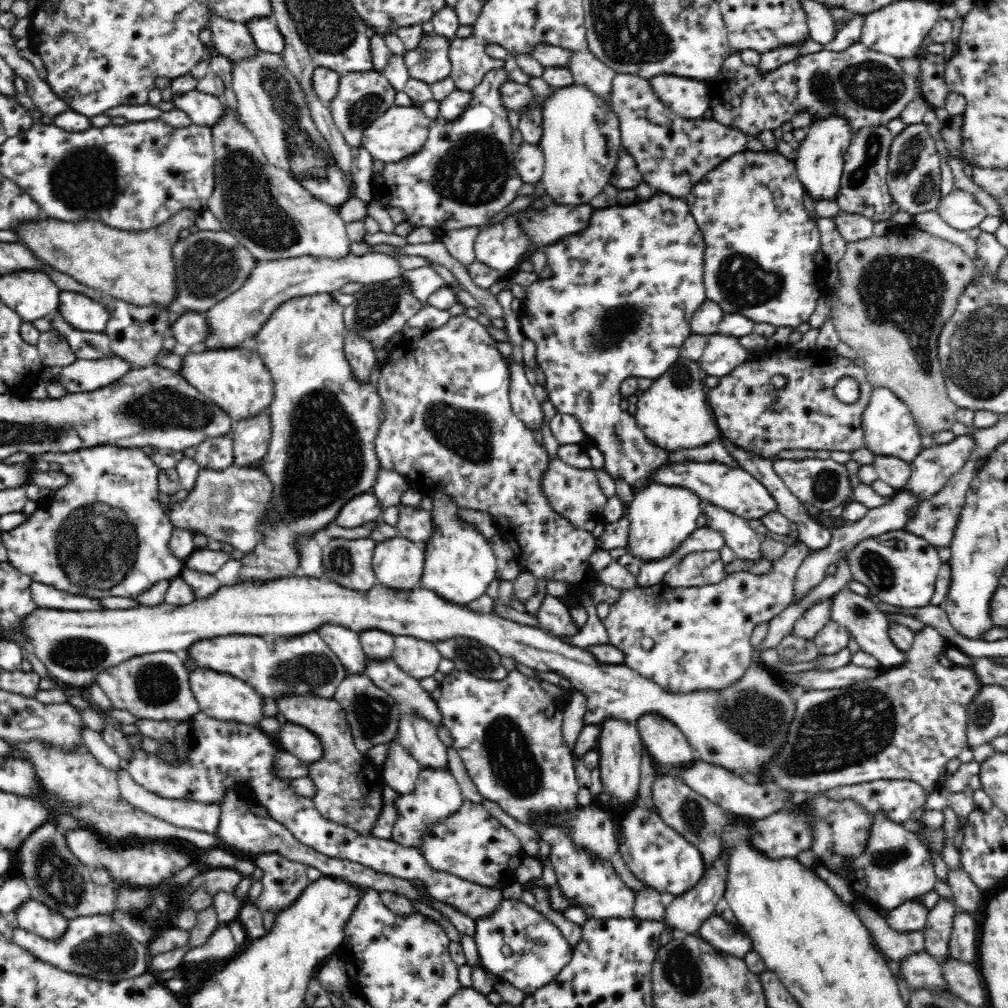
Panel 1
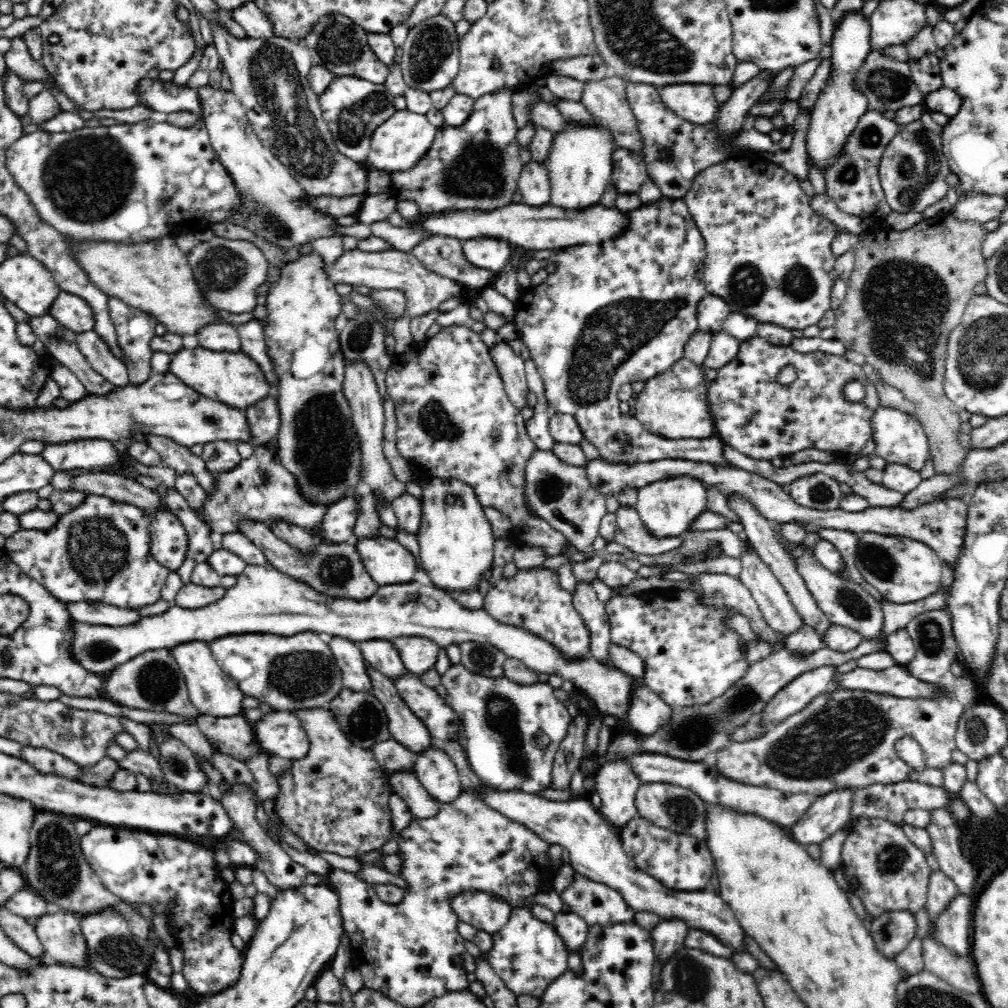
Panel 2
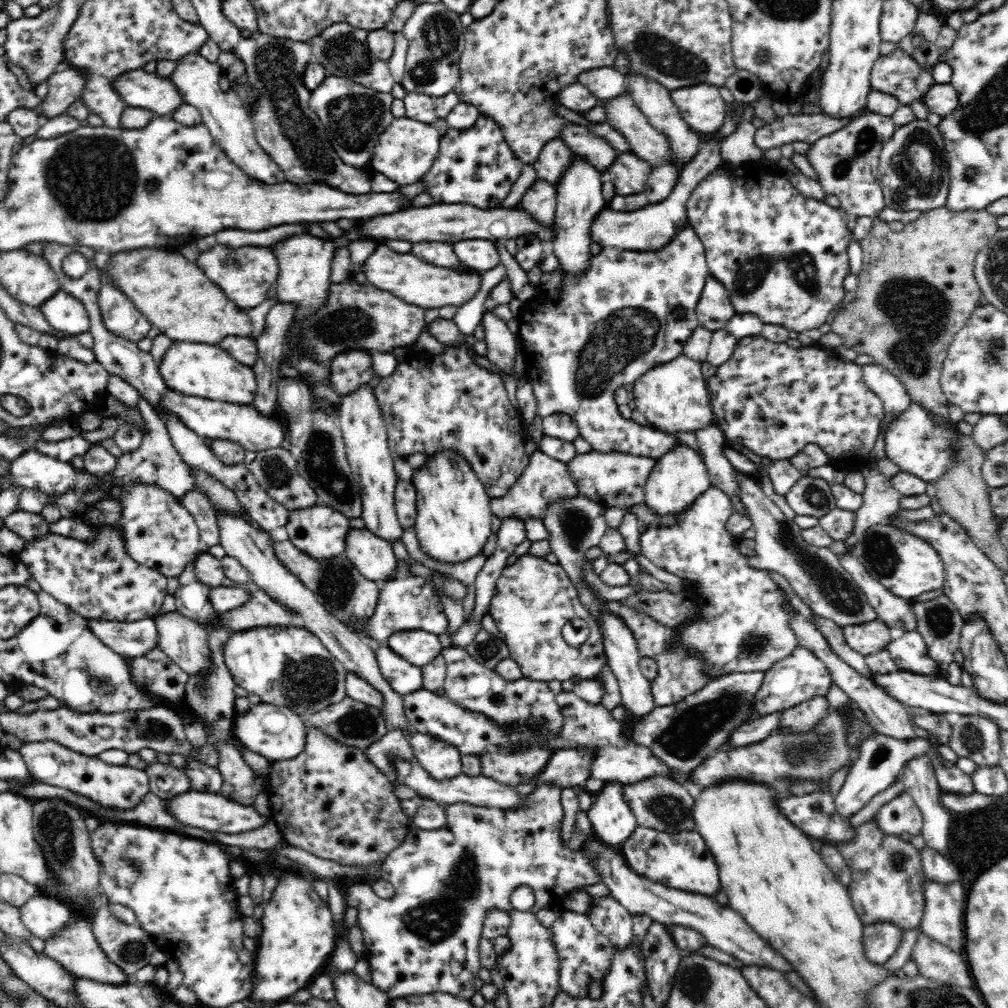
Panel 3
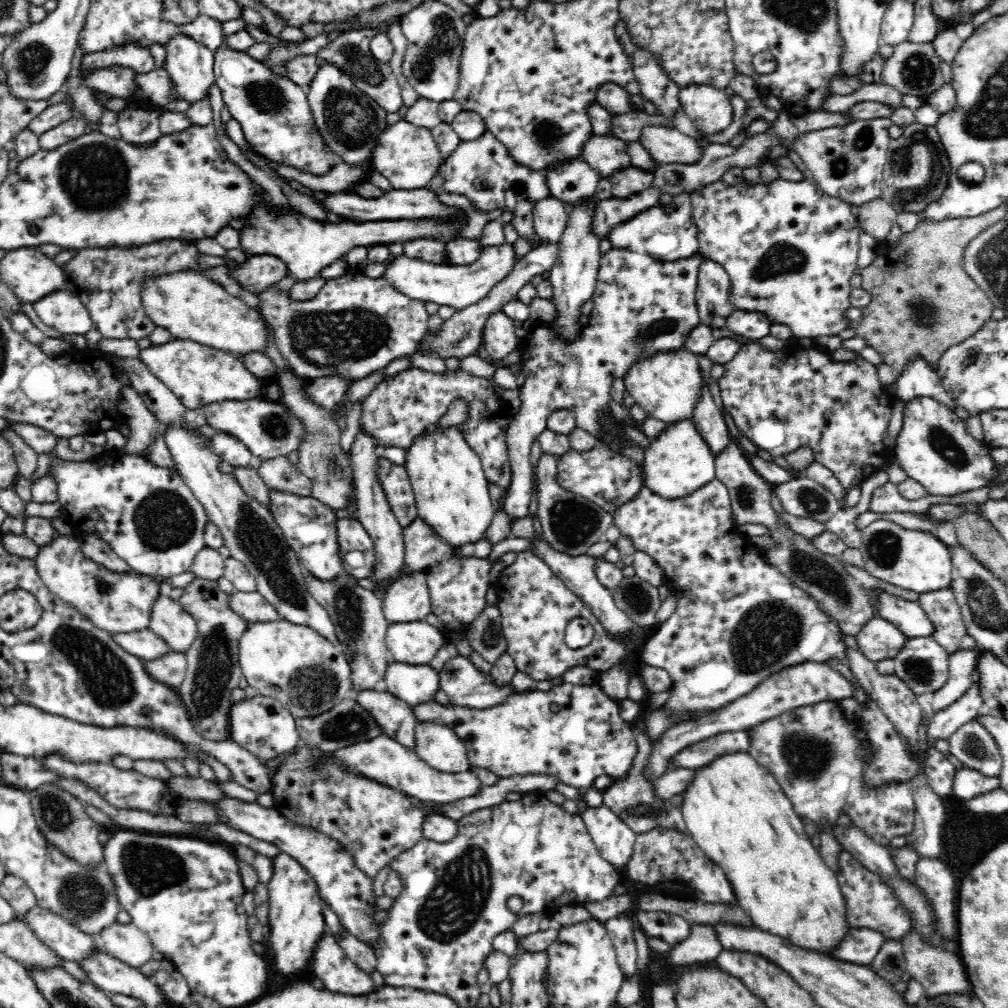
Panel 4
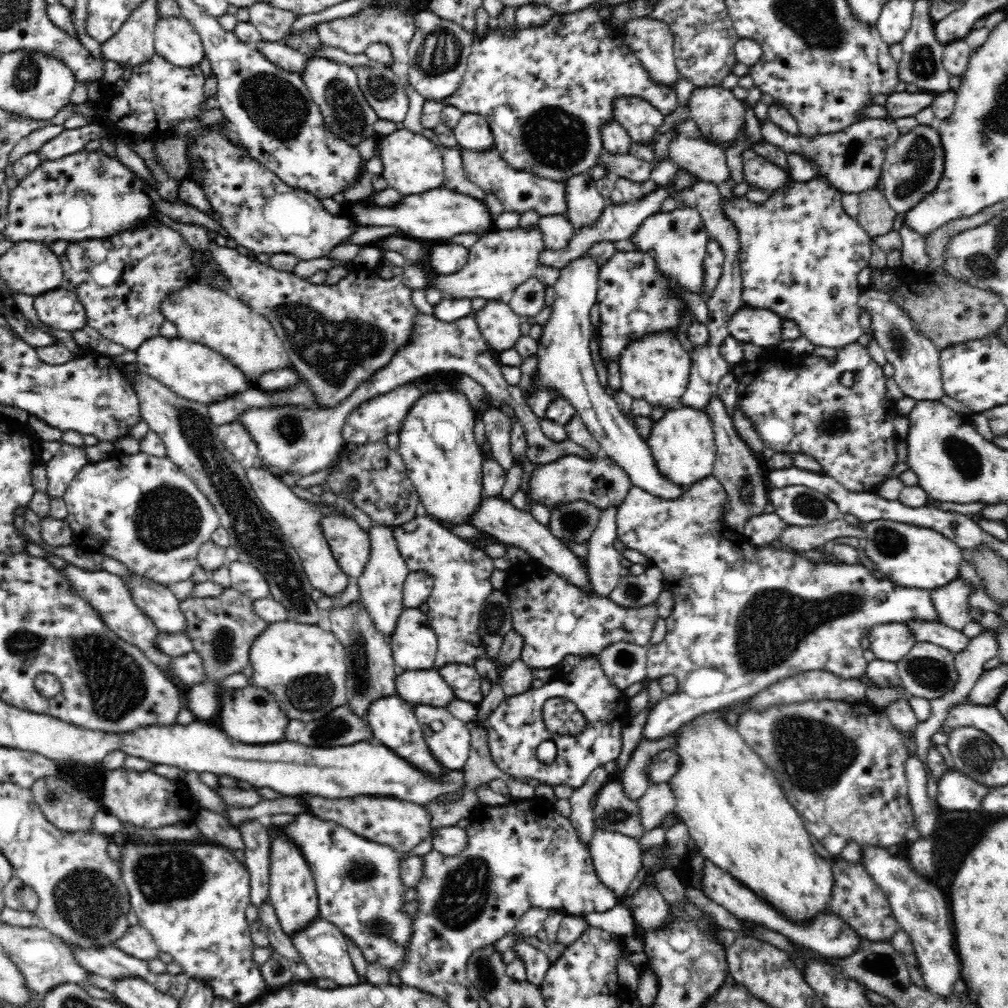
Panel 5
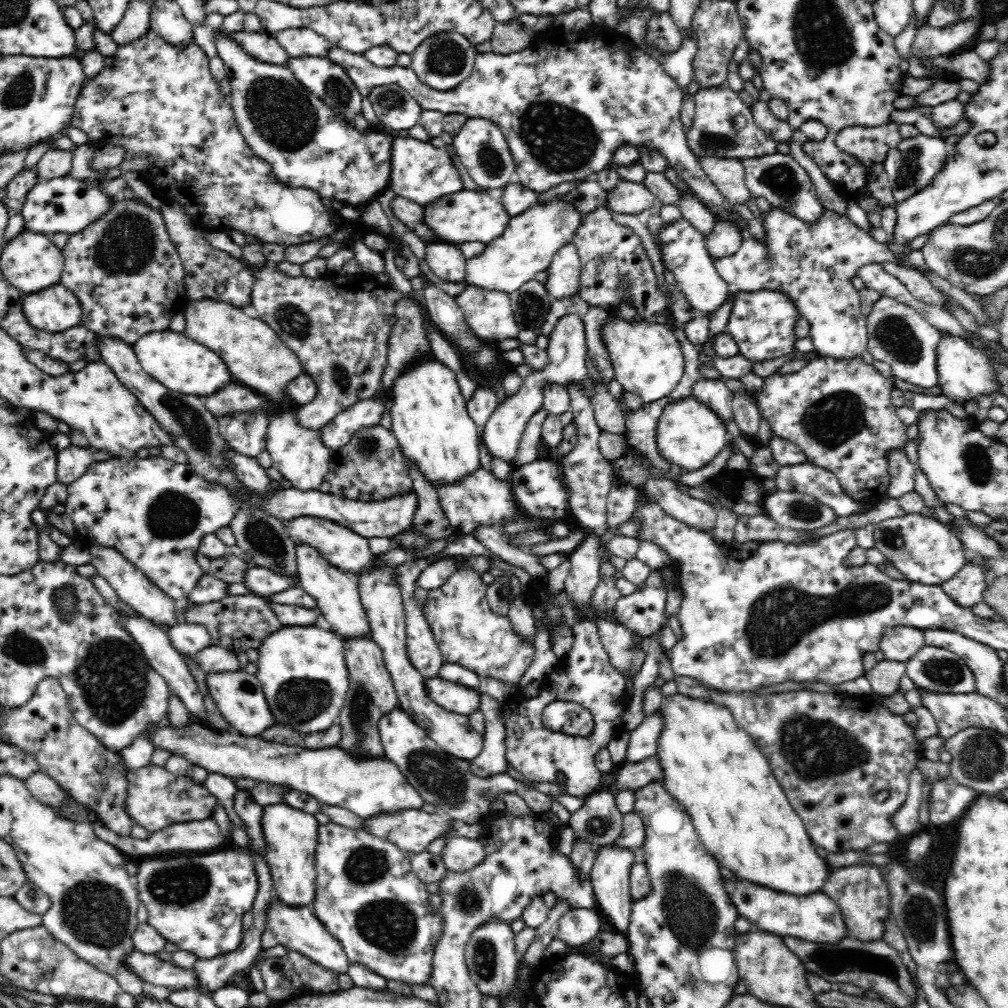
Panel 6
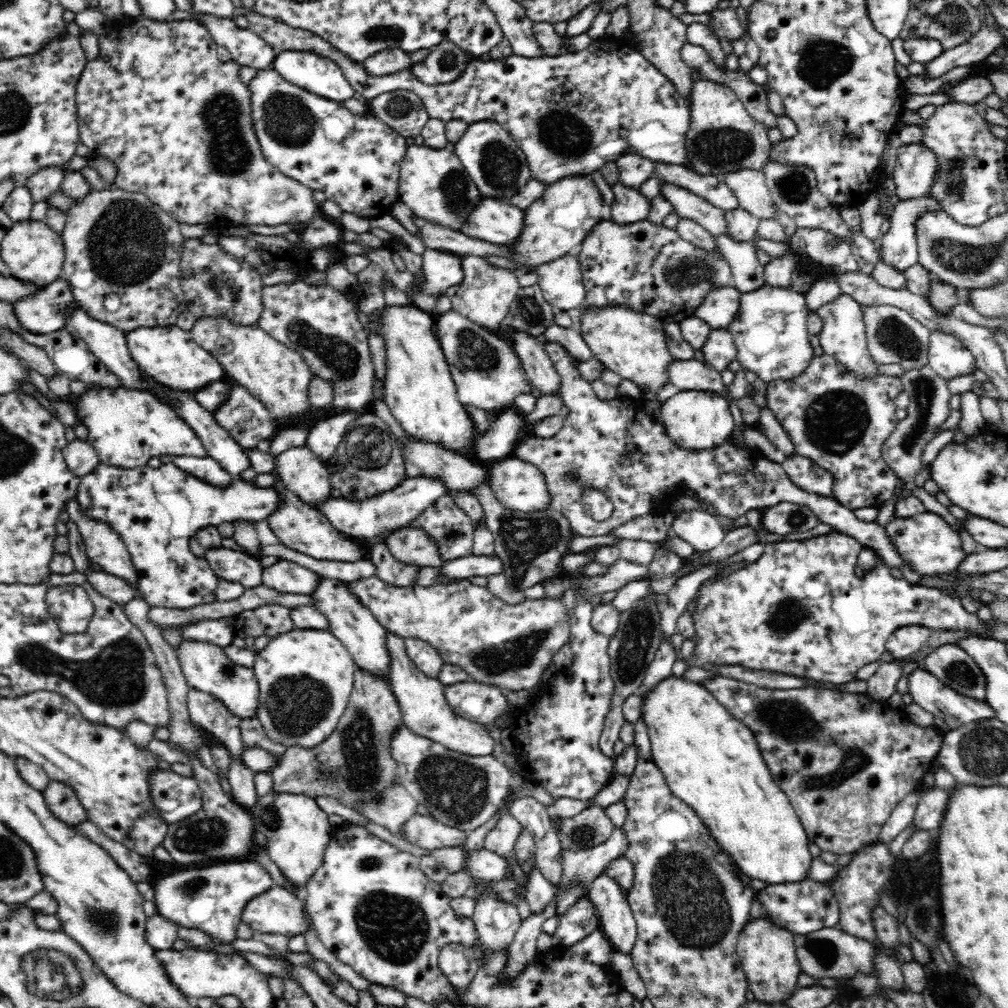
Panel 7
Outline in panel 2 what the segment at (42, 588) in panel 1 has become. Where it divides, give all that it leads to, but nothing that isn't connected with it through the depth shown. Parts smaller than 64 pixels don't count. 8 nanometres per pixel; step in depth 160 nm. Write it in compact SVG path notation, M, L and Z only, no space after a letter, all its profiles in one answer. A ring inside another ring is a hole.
M65 603L73 620L89 626L126 628L138 624L142 616L138 610L124 610L102 603Z

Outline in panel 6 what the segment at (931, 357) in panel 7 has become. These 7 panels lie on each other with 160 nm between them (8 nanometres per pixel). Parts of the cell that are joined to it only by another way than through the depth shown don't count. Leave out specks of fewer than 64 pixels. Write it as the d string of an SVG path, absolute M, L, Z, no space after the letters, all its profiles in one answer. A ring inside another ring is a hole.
M944 334L936 346L937 358L937 377L940 386L942 386L943 394L948 396L952 401L970 400L976 398L980 394L988 394L988 392L998 392L998 385L994 381L994 371L992 365L988 361L988 357L972 347L972 345L962 337Z

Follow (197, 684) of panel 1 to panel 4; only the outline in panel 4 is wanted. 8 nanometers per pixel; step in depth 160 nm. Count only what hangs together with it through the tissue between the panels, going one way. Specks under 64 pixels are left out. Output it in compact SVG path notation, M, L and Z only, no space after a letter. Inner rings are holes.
M161 592L150 612L152 630L168 644L174 653L184 653L197 638L196 619L188 614L182 605Z

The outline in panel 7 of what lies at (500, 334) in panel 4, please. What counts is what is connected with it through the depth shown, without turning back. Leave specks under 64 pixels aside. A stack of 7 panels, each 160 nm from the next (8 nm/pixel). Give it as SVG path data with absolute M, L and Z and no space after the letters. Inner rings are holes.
M461 256L460 265L462 265L464 278L460 282L456 294L451 296L452 310L459 312L462 316L469 318L472 322L484 328L502 333L502 320L508 314L511 302L520 291L518 276L516 276L515 272L494 266L485 258L479 256Z

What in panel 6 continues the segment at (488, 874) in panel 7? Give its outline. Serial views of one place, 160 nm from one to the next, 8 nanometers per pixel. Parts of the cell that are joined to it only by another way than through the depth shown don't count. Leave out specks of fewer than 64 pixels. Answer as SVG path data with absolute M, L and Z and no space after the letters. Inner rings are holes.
M452 836L441 857L449 872L466 872L482 864L486 855L486 849L480 840Z

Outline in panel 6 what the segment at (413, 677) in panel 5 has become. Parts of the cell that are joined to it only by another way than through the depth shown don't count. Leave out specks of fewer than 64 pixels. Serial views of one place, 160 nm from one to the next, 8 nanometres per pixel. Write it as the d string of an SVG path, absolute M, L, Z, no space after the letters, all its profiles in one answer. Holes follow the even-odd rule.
M439 676L427 679L425 688L436 704L450 712L470 716L474 712L480 711L481 690L448 682Z

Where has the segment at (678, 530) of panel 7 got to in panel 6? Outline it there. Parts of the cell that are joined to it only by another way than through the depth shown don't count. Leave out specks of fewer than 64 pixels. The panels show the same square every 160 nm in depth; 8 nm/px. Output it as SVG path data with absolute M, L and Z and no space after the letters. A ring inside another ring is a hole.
M673 478L648 481L644 490L652 494L667 516L689 528L710 534L716 527L717 510L710 503L677 490Z

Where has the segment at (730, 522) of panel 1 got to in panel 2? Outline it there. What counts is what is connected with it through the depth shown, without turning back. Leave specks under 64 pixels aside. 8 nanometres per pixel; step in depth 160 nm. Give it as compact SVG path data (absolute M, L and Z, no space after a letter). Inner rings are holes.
M755 551L741 559L744 570L739 578L750 589L768 626L785 637L800 632L806 626L804 619L771 569Z

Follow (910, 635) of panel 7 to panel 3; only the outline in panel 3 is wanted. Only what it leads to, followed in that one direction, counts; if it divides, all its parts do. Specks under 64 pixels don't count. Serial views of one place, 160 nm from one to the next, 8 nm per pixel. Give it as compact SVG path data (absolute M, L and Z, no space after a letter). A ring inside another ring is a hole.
M880 620L842 628L847 645L865 657L887 650L893 642L891 629Z

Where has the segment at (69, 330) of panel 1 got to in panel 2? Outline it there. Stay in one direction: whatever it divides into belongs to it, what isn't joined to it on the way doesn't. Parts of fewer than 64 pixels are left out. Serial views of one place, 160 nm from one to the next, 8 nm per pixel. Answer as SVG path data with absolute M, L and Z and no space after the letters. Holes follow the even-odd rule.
M94 329L77 333L77 345L93 369L108 379L115 387L130 385L128 367L114 357L108 345Z

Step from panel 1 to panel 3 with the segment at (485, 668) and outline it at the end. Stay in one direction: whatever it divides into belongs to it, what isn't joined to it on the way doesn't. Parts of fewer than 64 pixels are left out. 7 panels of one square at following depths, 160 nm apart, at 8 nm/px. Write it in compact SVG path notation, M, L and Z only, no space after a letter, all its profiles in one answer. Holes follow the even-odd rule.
M481 628L473 642L466 645L465 649L472 658L490 669L494 669L502 659L510 657L506 643L488 633L484 628Z

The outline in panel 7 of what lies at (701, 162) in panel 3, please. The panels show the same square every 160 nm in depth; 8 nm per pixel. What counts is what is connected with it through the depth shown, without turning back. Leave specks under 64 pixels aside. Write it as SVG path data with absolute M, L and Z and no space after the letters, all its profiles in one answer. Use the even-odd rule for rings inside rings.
M733 286L714 288L696 309L695 316L705 320L712 329L727 329L738 314L740 296Z

